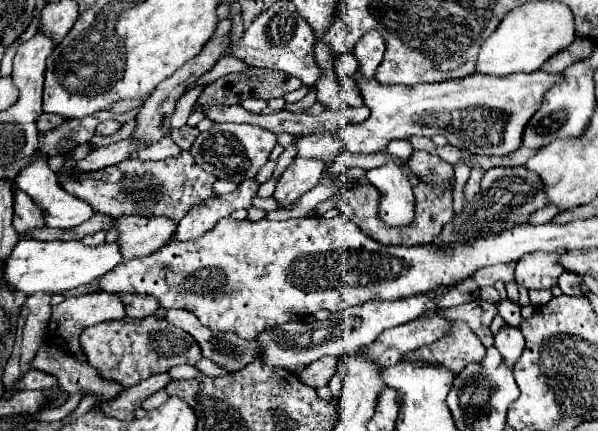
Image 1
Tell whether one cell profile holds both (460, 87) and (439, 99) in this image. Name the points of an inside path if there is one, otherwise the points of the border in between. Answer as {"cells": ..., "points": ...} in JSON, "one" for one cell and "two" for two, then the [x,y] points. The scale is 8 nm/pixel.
{"cells":"one","points":[[445,100]]}

